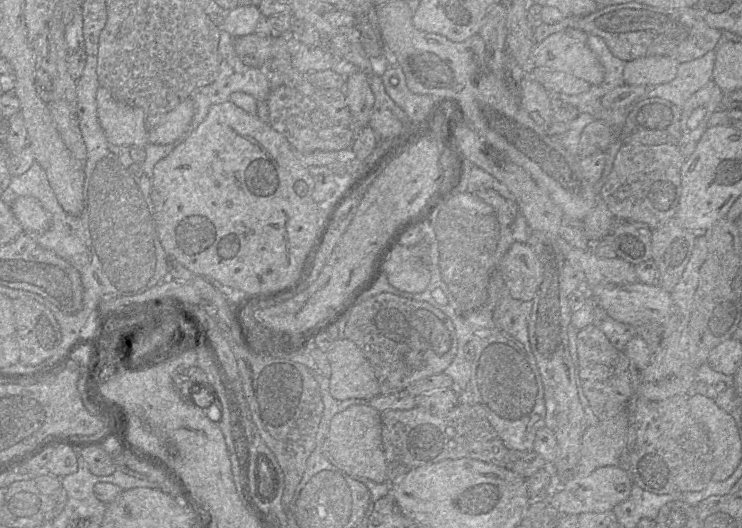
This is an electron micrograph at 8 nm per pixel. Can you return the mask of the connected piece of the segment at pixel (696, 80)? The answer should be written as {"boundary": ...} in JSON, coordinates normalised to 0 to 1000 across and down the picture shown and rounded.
{"boundary":[[[964,97],[915,121],[911,144],[900,157],[875,169],[871,186],[892,186],[918,205],[925,191],[960,148]]]}

